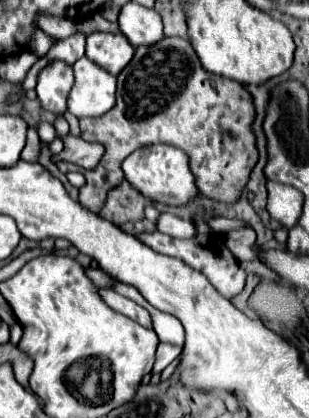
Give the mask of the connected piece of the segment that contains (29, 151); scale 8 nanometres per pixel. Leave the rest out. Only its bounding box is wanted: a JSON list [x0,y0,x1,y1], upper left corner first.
[22,125,40,163]

